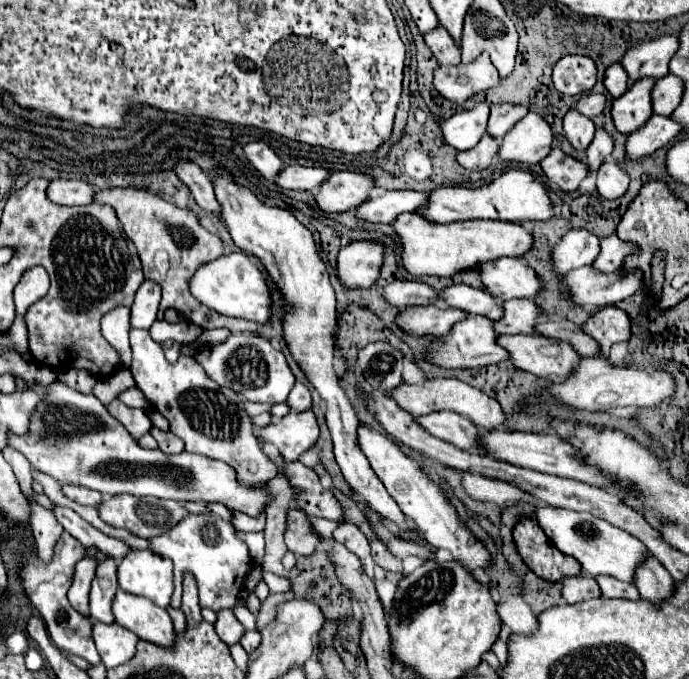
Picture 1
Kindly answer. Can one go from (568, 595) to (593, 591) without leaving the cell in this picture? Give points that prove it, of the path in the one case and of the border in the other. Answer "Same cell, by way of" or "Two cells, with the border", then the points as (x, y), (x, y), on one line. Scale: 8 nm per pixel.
Same cell, by way of (582, 585)

